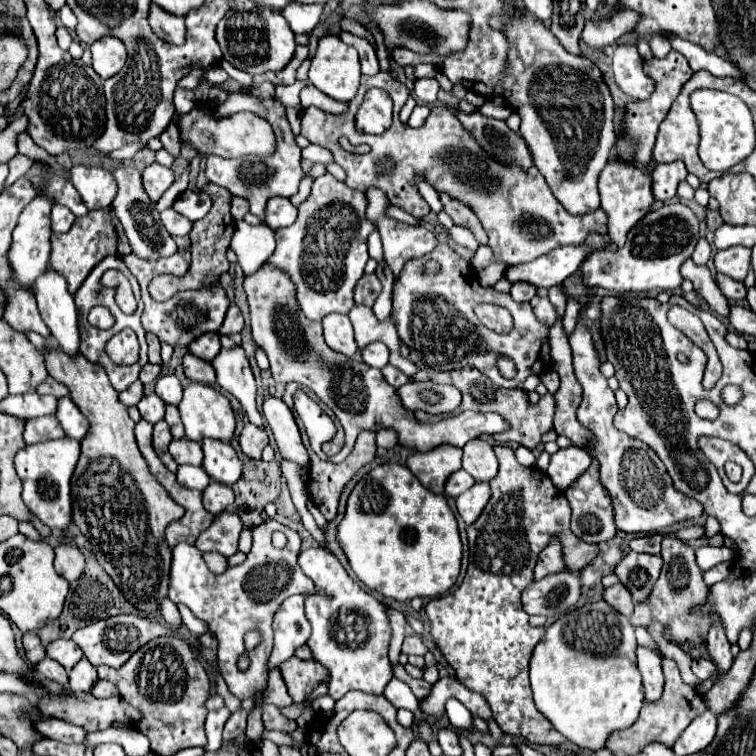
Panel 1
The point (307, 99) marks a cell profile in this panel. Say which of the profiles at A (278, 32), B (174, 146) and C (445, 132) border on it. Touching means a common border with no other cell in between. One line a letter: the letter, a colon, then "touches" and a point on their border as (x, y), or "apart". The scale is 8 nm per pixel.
A: apart
B: apart
C: touches (325, 110)

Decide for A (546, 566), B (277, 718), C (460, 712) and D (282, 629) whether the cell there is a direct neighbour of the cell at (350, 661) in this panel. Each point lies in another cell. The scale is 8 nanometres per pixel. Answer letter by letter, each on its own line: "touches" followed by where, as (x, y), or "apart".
A: apart
B: apart
C: apart
D: touches (307, 619)

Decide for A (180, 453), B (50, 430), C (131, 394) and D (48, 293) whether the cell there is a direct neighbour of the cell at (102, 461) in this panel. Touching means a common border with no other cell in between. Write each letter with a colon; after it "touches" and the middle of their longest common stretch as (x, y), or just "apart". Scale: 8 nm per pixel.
A: apart
B: apart
C: touches (120, 400)
D: touches (65, 352)

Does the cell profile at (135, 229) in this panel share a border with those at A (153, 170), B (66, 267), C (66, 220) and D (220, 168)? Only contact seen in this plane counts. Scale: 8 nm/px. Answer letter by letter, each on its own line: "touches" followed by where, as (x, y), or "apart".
A: touches (144, 189)
B: touches (121, 228)
C: apart
D: apart

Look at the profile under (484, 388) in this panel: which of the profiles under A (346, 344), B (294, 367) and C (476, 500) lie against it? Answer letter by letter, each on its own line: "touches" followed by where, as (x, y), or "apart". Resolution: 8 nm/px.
A: apart
B: touches (503, 419)
C: apart

